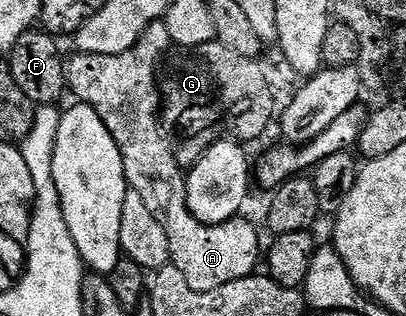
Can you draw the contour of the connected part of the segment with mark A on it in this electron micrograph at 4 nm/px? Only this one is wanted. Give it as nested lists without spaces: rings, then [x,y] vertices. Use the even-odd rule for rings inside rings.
[[[155,20],[142,34],[142,38],[126,54],[76,54],[66,64],[66,84],[77,101],[89,104],[95,110],[106,129],[117,143],[121,151],[122,166],[125,167],[127,187],[142,197],[142,202],[150,209],[150,214],[166,230],[166,238],[170,242],[170,263],[182,270],[182,278],[190,286],[190,290],[209,292],[218,290],[218,286],[226,286],[230,282],[238,282],[242,278],[253,275],[257,271],[256,263],[262,260],[262,244],[256,228],[245,218],[233,218],[221,224],[203,224],[190,214],[186,202],[186,172],[176,161],[172,151],[172,141],[168,139],[161,120],[162,93],[158,87],[158,64],[156,59],[160,52],[167,53],[173,47],[170,30],[166,30],[163,20]]]

